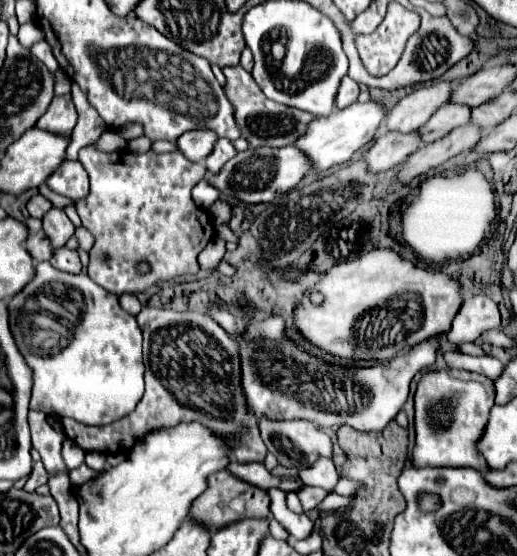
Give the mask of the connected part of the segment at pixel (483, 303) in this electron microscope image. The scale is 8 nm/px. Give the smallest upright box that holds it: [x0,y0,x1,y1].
[449,294,501,344]

